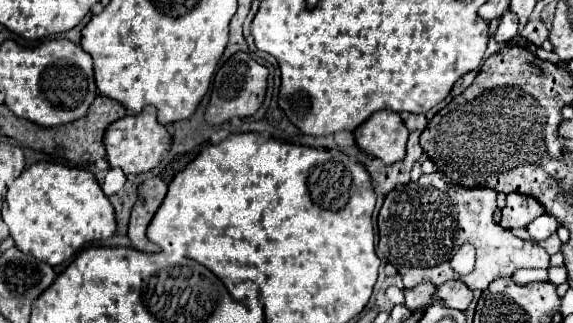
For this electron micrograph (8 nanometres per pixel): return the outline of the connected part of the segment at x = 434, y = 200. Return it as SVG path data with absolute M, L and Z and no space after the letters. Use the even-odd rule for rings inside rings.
M443 172L423 174L417 182L409 182L387 194L377 218L379 252L397 268L405 288L413 288L421 282L439 286L449 280L461 280L471 290L485 290L495 278L513 276L513 272L521 268L549 268L549 254L539 244L519 240L493 220L497 208L495 196L497 192L487 186L459 186ZM463 242L475 246L477 262L471 274L457 276L449 260Z

